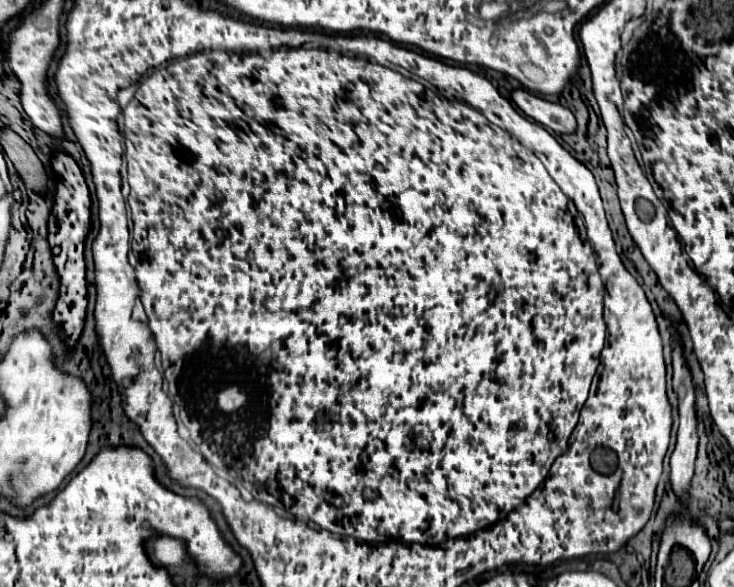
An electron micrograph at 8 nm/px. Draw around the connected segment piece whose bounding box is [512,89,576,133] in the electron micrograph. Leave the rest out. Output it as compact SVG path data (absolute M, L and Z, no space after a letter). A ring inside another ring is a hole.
M524 89L512 91L512 101L536 123L552 129L554 133L574 133L576 131L576 119L570 109L562 107L560 103L550 103L542 97L532 95Z

